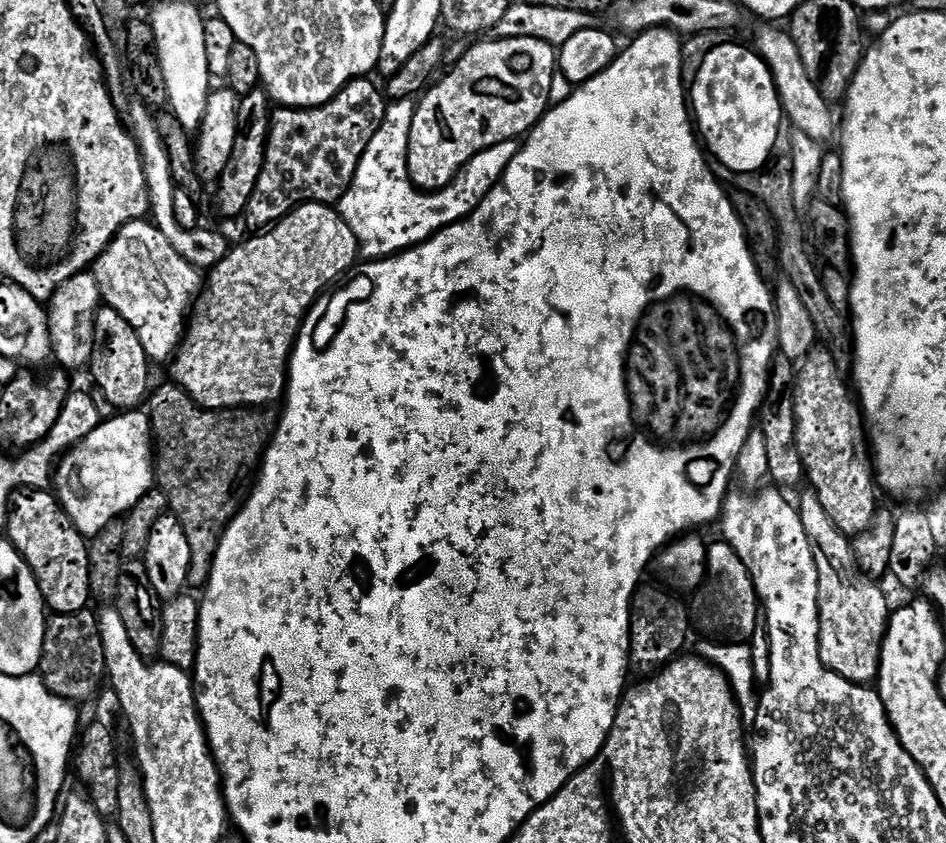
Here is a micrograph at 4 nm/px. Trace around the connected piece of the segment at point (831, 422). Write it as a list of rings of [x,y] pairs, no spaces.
[[[824,346],[813,348],[796,374],[796,445],[798,454],[802,454],[802,466],[807,483],[812,483],[809,484],[811,491],[816,493],[818,502],[822,502],[826,514],[830,514],[834,524],[849,538],[855,538],[861,532],[865,532],[878,511],[878,481],[874,475],[873,463],[870,461],[870,448],[866,443],[866,434],[853,389],[845,373],[838,370],[834,358]]]

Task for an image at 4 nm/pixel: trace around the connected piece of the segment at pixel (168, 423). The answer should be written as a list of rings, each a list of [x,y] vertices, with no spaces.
[[[167,382],[160,389],[153,391],[146,401],[146,411],[152,421],[152,438],[154,441],[154,480],[164,491],[168,499],[171,515],[182,522],[182,530],[186,530],[186,538],[190,542],[190,574],[188,588],[203,589],[207,585],[214,558],[218,554],[220,540],[228,529],[228,524],[236,513],[244,507],[250,489],[254,484],[254,473],[259,469],[264,451],[272,443],[274,431],[273,421],[263,416],[263,411],[255,407],[247,408],[204,408],[189,392],[179,384]]]

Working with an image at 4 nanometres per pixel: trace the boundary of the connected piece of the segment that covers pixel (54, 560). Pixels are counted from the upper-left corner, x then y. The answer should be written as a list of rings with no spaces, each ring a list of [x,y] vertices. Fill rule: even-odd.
[[[22,488],[12,493],[7,506],[6,538],[32,568],[45,605],[53,613],[62,615],[87,609],[92,600],[88,565],[89,541],[73,526],[72,519],[66,515],[59,500],[48,490]]]

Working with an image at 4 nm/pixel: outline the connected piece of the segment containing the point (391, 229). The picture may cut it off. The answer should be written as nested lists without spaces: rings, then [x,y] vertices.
[[[411,99],[393,100],[385,107],[384,121],[378,126],[374,138],[370,138],[370,146],[366,146],[366,154],[362,154],[350,186],[338,201],[341,218],[346,222],[346,226],[350,226],[350,230],[354,230],[359,255],[368,262],[384,260],[388,256],[405,252],[407,248],[415,248],[417,244],[425,244],[437,232],[471,216],[472,211],[483,202],[486,194],[490,194],[492,187],[502,178],[502,174],[506,174],[506,166],[510,166],[510,162],[514,162],[514,158],[520,153],[520,140],[498,142],[498,146],[490,146],[482,150],[482,154],[470,158],[467,166],[446,187],[439,188],[436,192],[425,192],[412,183],[408,173],[410,126],[414,122],[416,106],[417,101]]]

